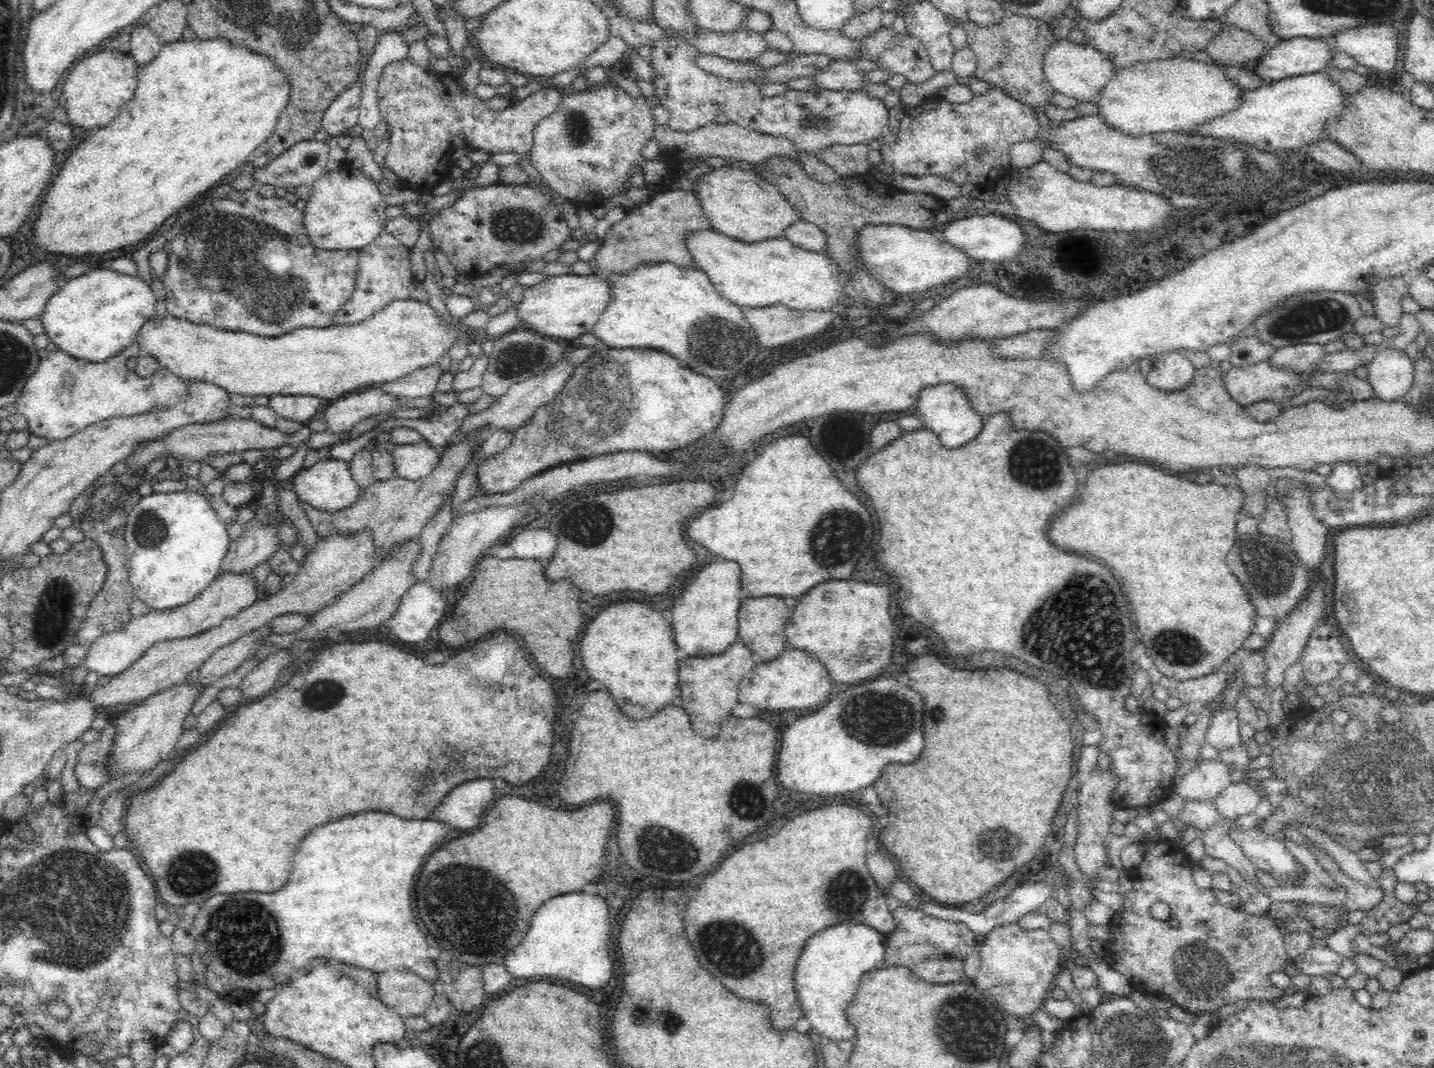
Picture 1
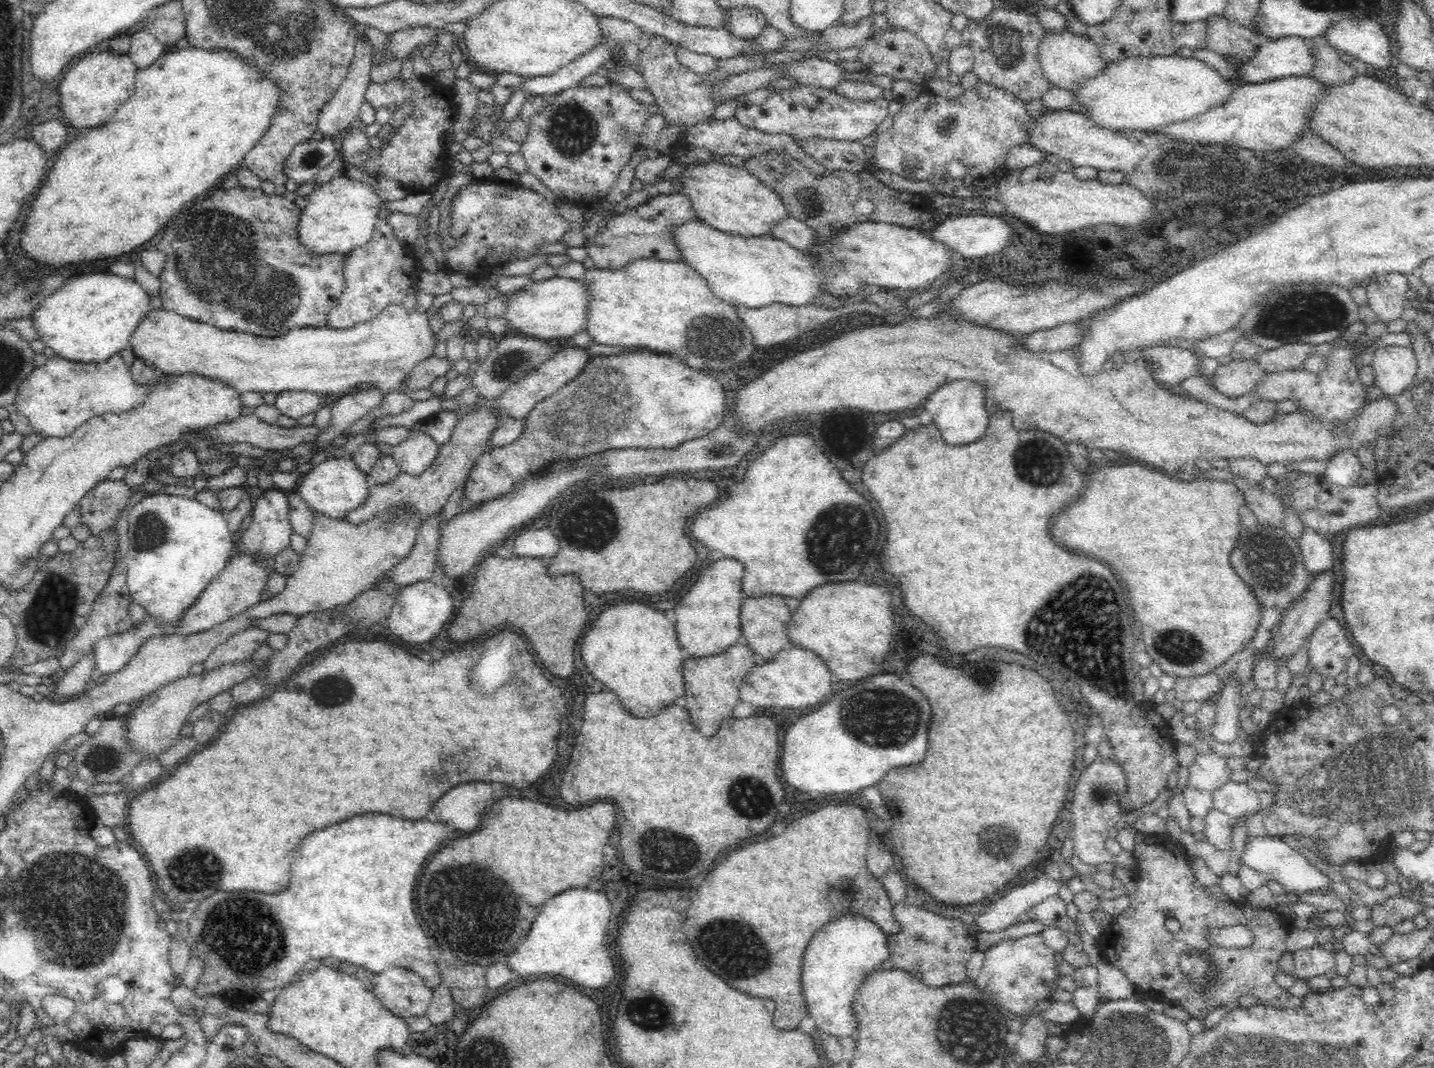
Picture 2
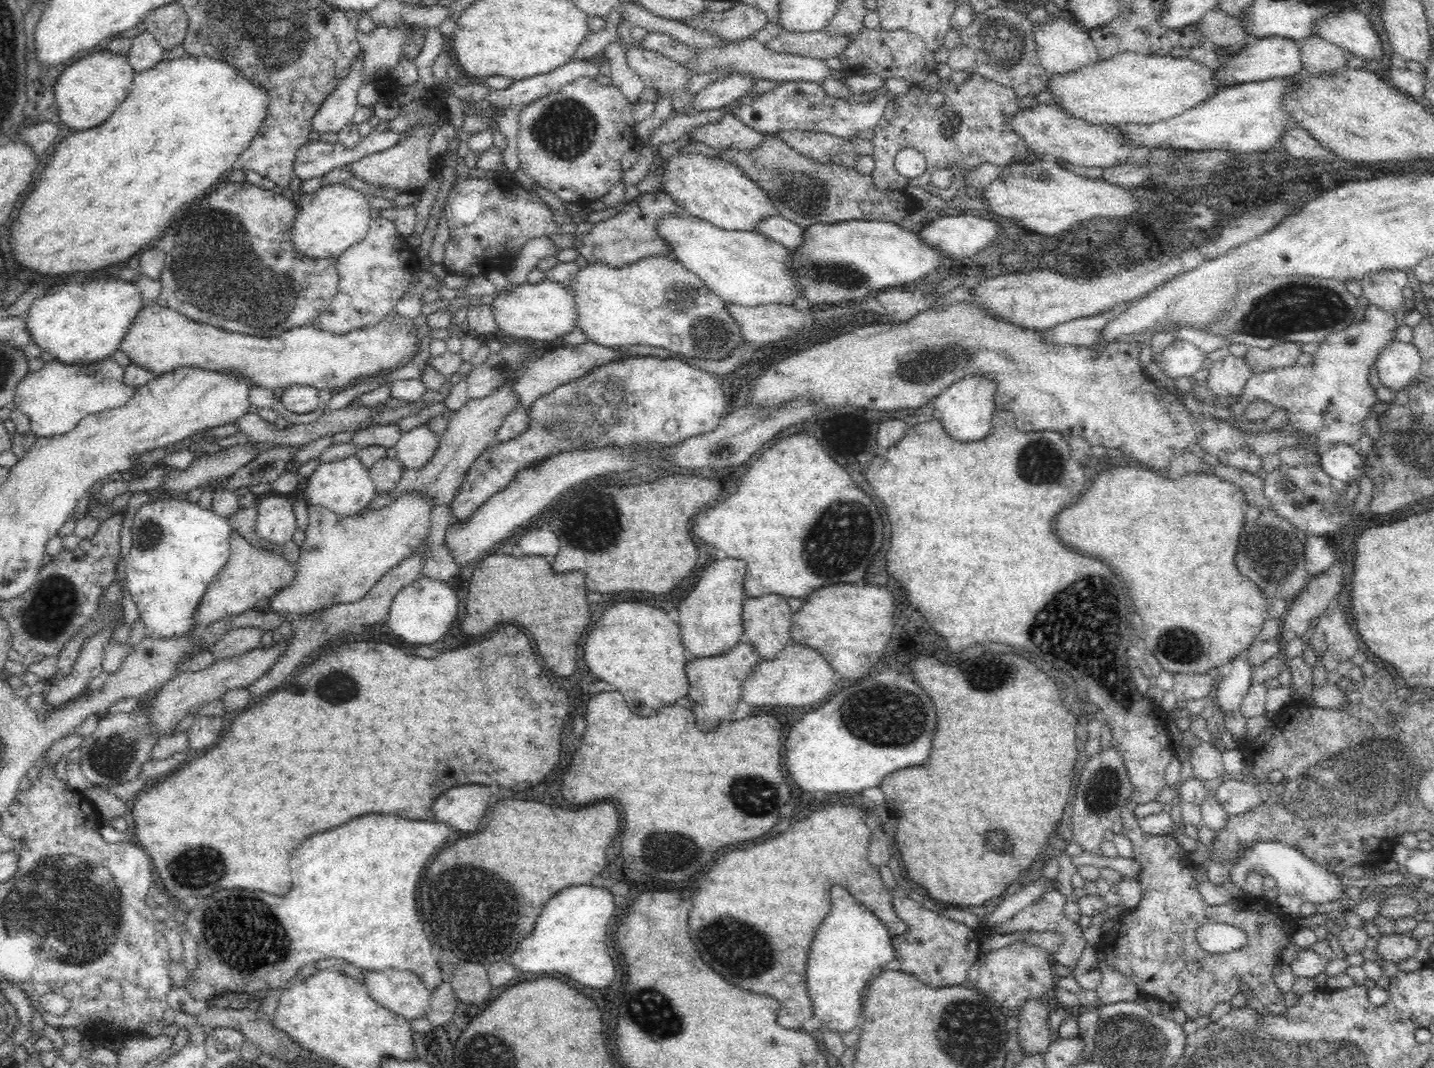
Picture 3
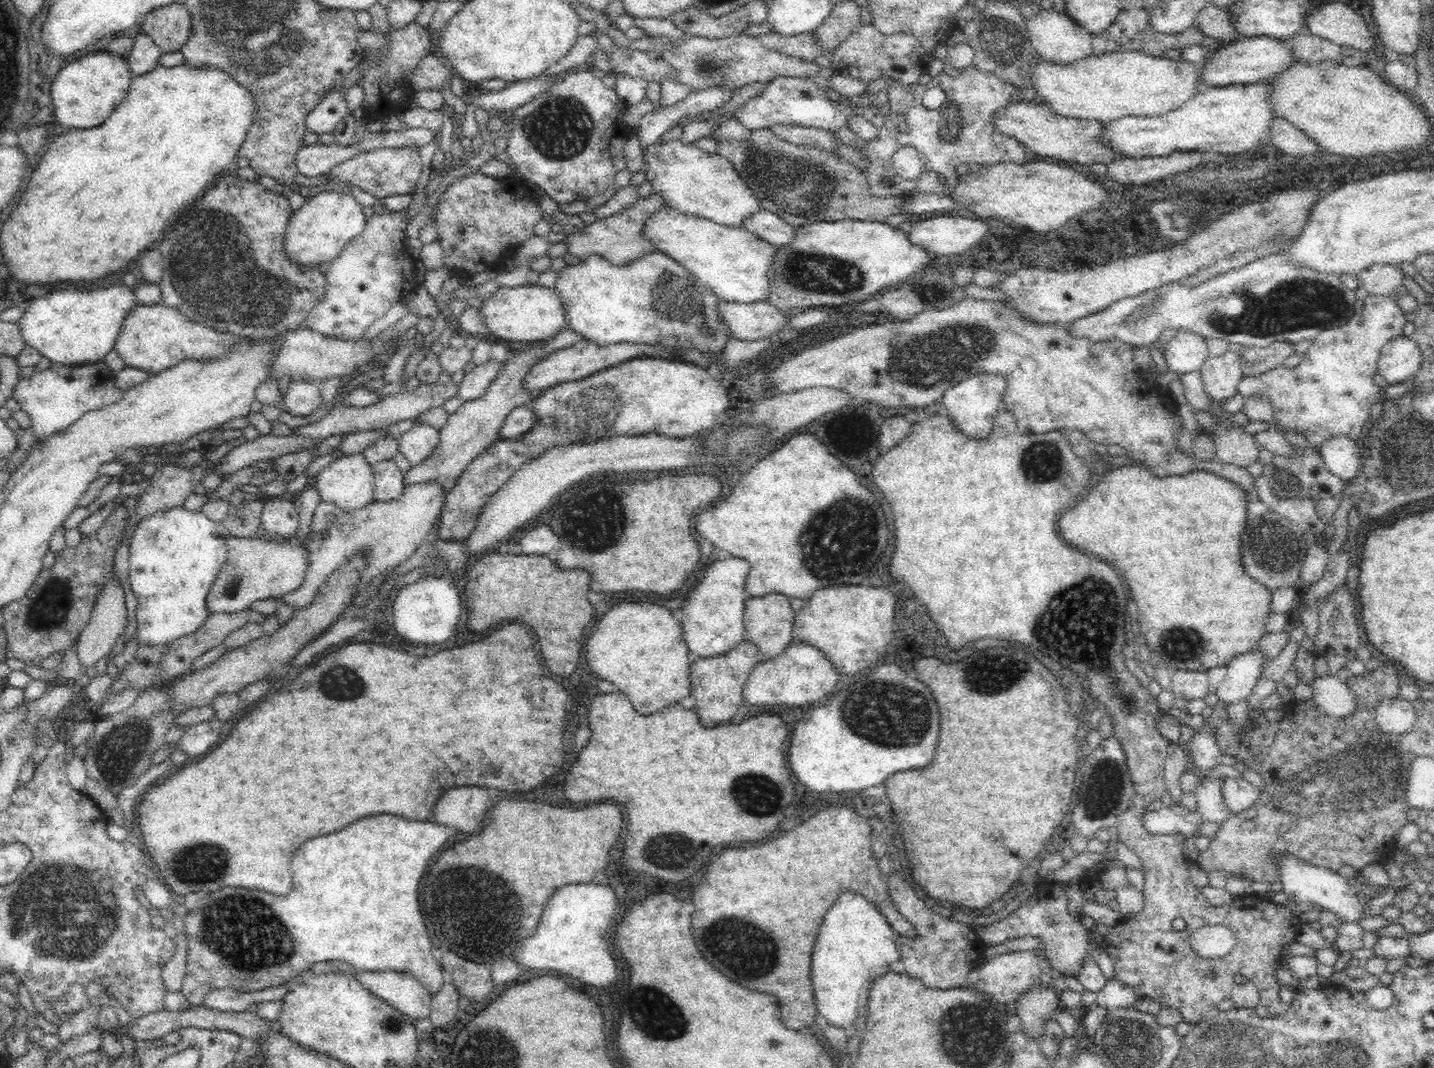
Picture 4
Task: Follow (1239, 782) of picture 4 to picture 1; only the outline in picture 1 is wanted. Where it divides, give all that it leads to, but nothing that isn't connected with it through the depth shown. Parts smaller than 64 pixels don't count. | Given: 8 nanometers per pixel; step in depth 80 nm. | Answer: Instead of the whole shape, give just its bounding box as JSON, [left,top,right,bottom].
[1213,783,1260,818]

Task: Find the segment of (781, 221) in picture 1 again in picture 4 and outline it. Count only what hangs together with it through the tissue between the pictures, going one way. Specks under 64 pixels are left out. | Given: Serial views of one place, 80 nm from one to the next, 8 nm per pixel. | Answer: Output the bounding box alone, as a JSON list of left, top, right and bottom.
[643,139,764,228]

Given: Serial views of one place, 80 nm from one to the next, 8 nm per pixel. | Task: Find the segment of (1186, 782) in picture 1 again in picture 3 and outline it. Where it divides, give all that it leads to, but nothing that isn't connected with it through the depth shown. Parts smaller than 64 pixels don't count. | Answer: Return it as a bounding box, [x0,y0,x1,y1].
[1191,741,1227,784]

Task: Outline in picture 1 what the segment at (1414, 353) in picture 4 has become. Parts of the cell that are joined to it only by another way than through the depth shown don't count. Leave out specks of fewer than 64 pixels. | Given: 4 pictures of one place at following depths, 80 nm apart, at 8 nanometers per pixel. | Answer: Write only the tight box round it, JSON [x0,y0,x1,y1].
[1366,346,1415,401]

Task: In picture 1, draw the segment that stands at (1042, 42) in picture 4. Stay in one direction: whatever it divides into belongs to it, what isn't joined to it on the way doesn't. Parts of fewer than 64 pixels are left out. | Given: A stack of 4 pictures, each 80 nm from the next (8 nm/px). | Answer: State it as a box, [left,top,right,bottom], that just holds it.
[1044,39,1116,103]

